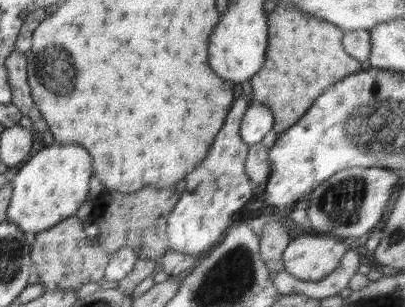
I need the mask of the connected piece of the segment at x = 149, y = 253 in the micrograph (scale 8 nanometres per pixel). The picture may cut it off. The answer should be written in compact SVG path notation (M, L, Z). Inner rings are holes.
M143 187L133 193L102 191L93 199L94 206L90 214L93 223L99 226L95 243L111 255L116 249L130 245L139 259L159 261L171 249L166 236L166 221L181 196L182 192L175 187Z

